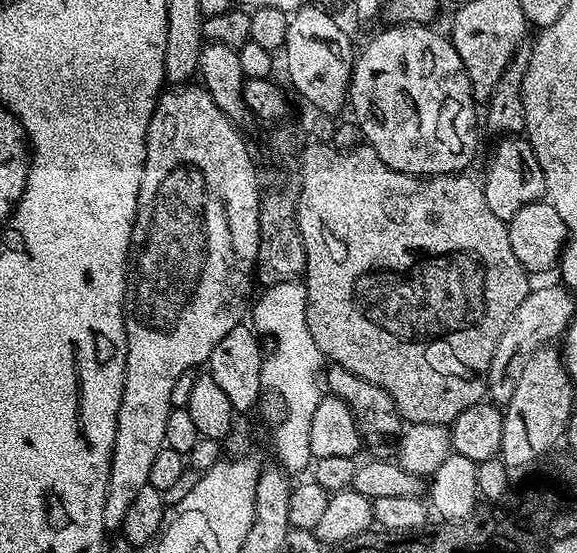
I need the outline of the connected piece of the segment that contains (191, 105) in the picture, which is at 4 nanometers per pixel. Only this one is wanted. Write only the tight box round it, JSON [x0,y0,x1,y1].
[102,84,261,531]

